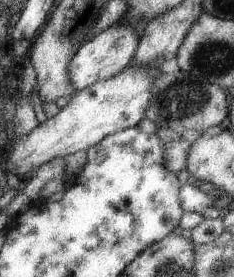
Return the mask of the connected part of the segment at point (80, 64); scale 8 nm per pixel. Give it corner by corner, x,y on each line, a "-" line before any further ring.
115,23
104,32
94,36
90,42
85,42
74,54
69,65
69,80
76,91
82,91
98,81
114,77
125,70
132,62
138,49
139,41
135,28
124,23

